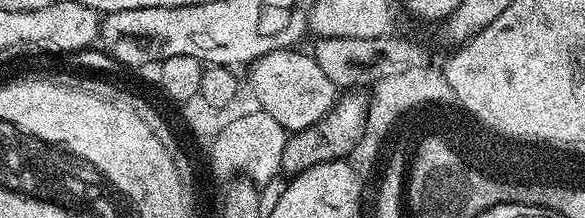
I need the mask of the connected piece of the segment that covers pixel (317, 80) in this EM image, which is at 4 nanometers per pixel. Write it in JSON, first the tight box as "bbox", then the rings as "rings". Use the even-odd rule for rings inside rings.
{"bbox":[251,48,337,133],"rings":[[[294,48],[274,49],[257,57],[251,65],[253,67],[251,71],[251,89],[259,103],[258,108],[262,112],[272,115],[273,119],[289,133],[307,129],[314,122],[323,118],[331,109],[333,100],[337,95],[337,87],[325,76],[322,69],[314,61],[312,54],[306,52],[303,54],[296,51]]]}

